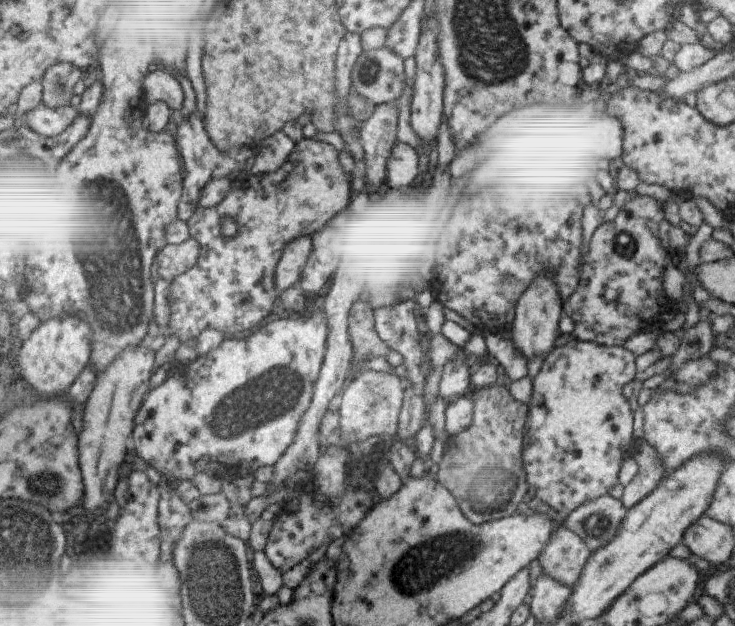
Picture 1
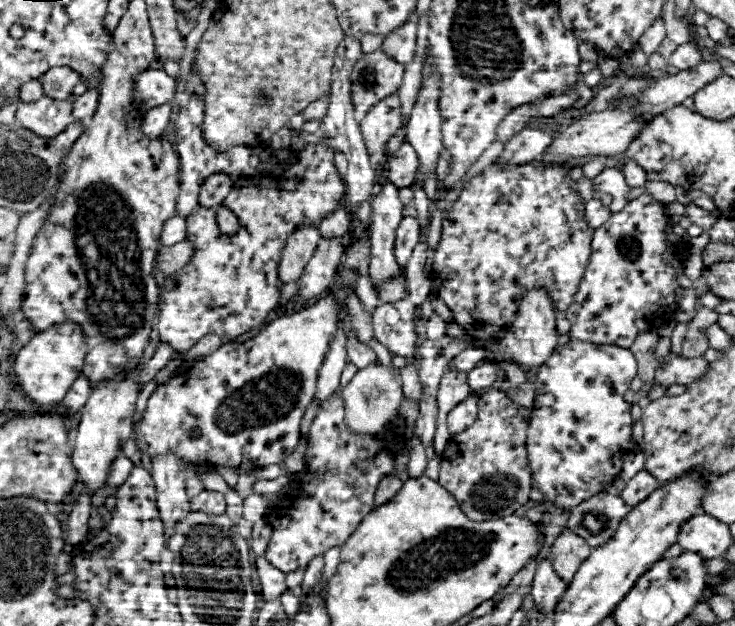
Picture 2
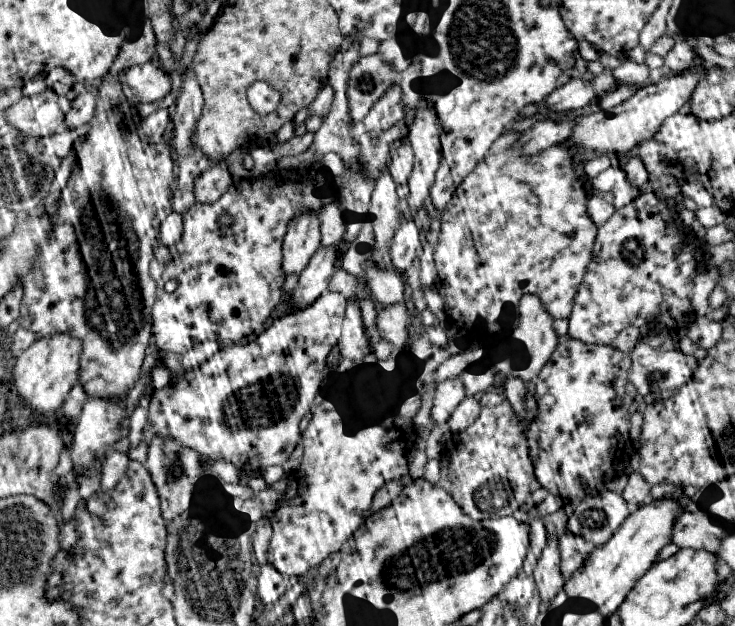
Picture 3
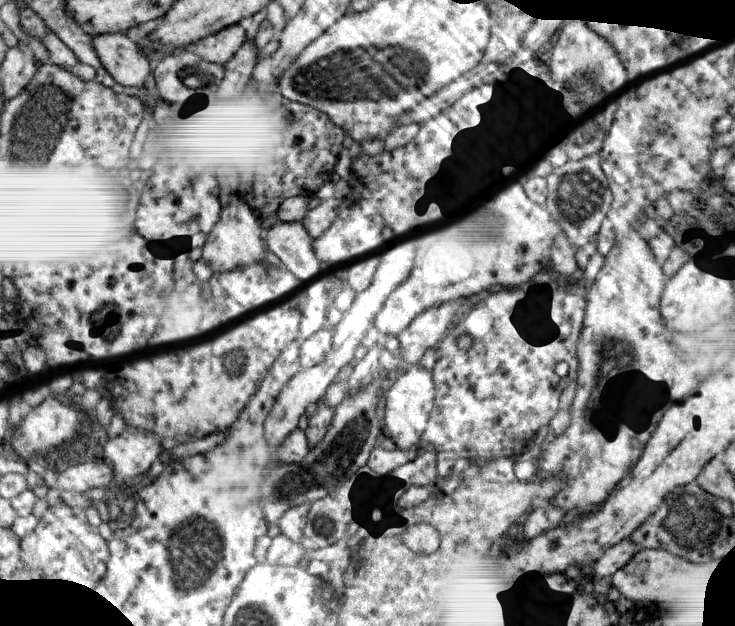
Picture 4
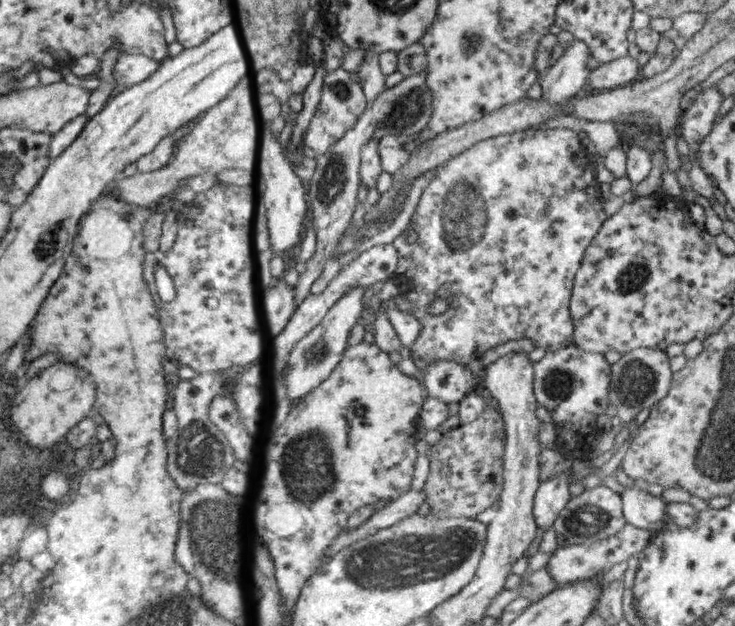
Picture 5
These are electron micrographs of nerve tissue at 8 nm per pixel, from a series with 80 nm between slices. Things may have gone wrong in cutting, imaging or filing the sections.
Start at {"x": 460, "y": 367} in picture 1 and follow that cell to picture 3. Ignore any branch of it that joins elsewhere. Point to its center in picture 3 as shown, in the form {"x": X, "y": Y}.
{"x": 448, "y": 395}

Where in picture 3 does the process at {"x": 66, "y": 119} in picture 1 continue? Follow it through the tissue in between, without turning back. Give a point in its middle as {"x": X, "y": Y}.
{"x": 42, "y": 116}

